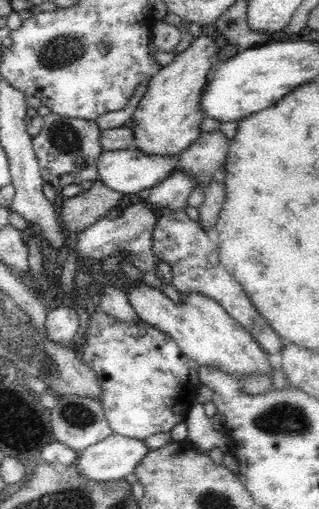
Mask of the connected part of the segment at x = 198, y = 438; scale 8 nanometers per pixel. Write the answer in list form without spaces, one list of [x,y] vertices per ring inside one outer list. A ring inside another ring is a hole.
[[[194,403],[187,412],[184,422],[188,427],[187,442],[195,447],[197,452],[208,453],[218,447],[223,453],[228,451],[229,440],[211,426],[211,419],[203,409],[203,404]]]

